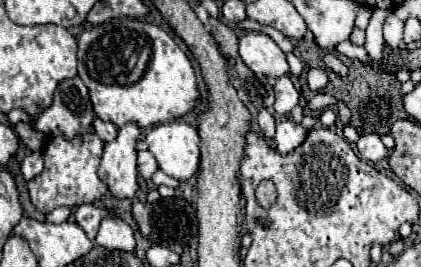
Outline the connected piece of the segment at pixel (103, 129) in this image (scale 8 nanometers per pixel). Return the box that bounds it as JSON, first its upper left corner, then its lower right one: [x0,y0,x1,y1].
[94,119,118,143]

